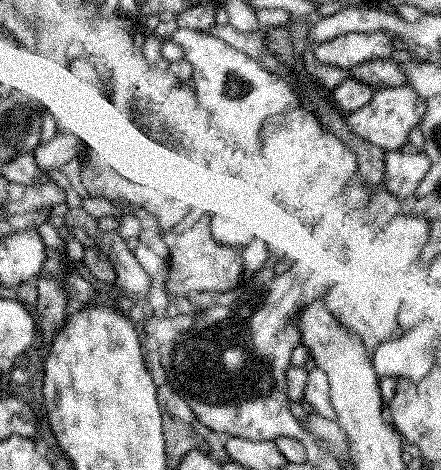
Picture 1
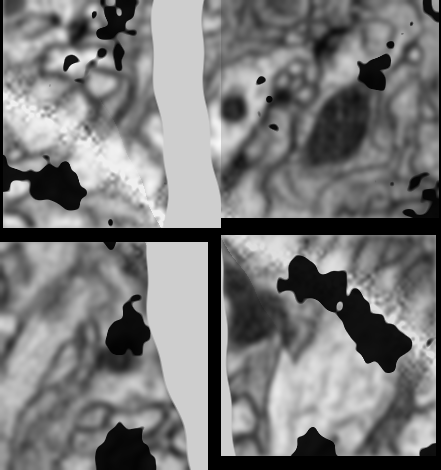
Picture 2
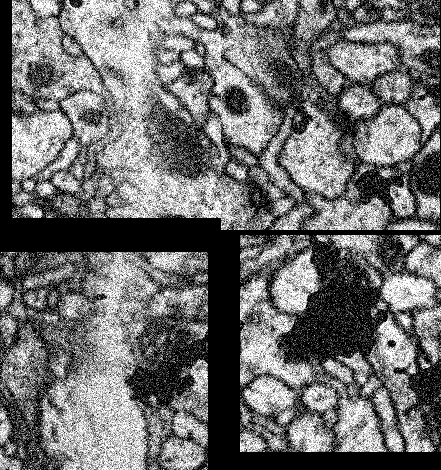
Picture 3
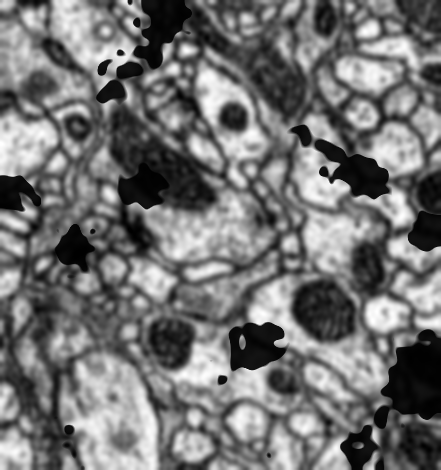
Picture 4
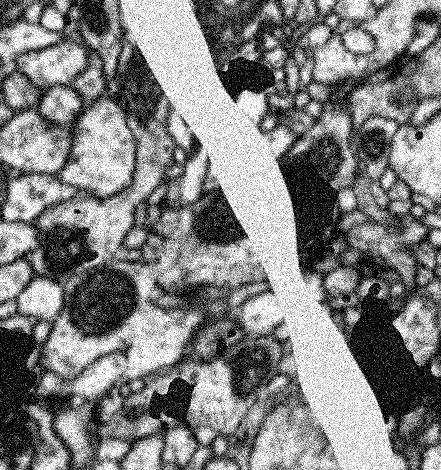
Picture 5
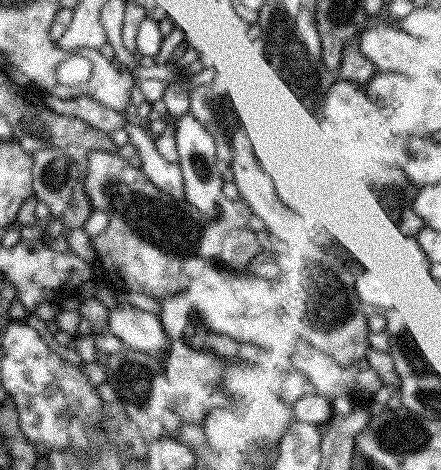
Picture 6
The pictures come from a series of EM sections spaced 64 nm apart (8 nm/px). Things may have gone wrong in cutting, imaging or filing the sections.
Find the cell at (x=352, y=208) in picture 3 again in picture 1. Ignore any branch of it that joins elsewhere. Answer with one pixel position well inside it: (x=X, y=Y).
(x=362, y=297)

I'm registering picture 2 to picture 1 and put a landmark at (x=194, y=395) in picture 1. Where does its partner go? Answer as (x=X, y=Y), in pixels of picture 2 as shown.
(x=250, y=340)

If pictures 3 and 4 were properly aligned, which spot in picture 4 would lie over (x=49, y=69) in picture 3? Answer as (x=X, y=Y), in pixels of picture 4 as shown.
(x=38, y=77)

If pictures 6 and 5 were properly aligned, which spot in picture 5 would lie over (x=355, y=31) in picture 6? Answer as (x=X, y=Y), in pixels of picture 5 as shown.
(x=86, y=45)

